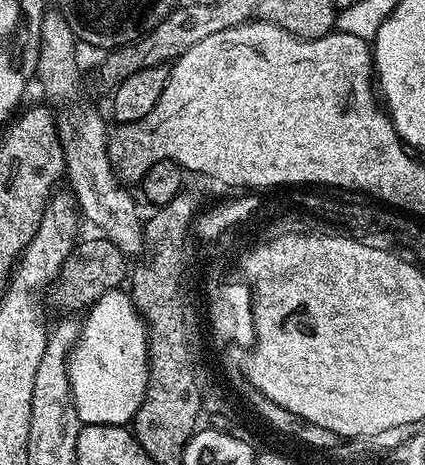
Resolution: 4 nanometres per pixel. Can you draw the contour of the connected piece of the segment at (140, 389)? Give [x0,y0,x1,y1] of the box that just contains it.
[71,289,149,428]

